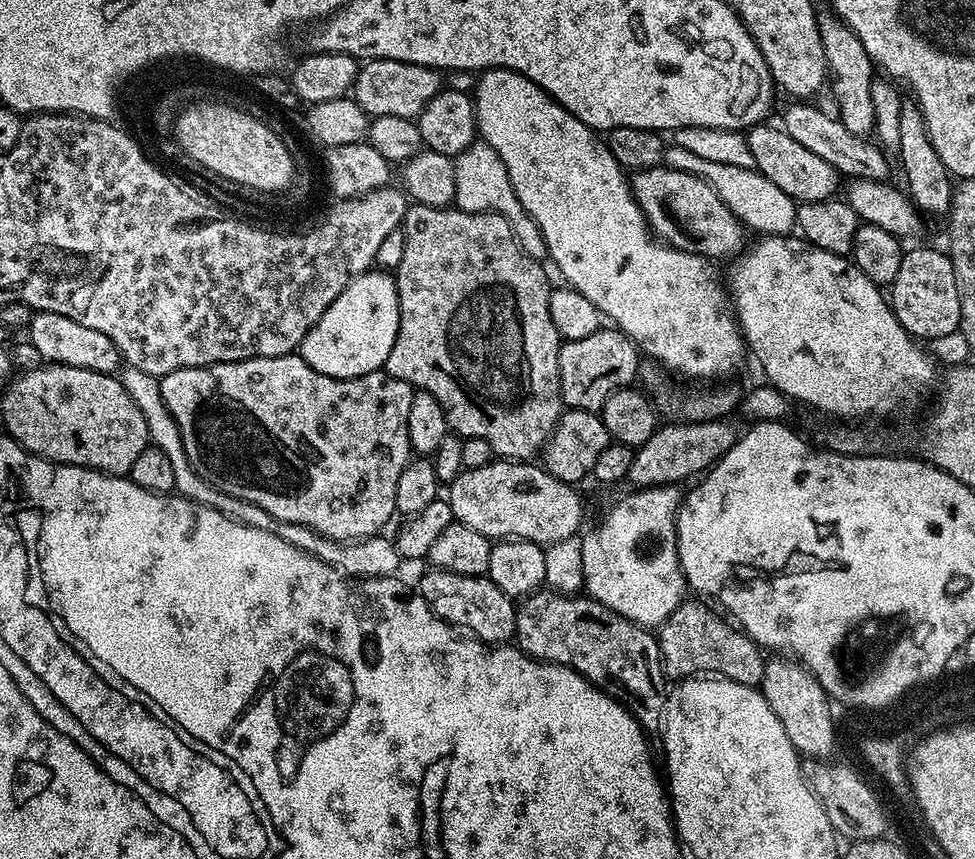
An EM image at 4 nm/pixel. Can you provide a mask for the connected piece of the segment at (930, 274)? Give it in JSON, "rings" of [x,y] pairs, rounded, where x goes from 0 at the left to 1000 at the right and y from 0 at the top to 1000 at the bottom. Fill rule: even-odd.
{"rings":[[[932,288],[925,300],[925,310],[921,314],[921,324],[913,332],[913,353],[915,367],[941,397],[955,398],[958,393],[966,393],[966,389],[982,385],[984,380],[984,352],[982,329],[978,328],[978,310],[975,300],[960,289]]]}

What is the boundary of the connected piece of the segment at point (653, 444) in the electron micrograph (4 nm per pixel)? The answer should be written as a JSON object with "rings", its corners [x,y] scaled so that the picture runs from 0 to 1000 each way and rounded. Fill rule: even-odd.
{"rings":[[[745,487],[698,492],[674,497],[664,515],[649,527],[644,559],[651,561],[651,567],[691,566],[714,551],[717,553],[746,529],[759,509],[759,501]]]}

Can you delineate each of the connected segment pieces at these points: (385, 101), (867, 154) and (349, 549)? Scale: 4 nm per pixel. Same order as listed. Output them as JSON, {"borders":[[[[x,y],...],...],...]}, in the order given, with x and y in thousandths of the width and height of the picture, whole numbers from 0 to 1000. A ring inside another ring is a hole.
{"borders":[[[[375,70],[369,75],[365,94],[361,97],[360,115],[378,137],[407,135],[422,140],[453,106],[453,88],[448,80],[432,75],[408,72],[407,70]]],[[[808,119],[804,132],[798,139],[799,148],[803,149],[814,165],[827,170],[839,184],[851,189],[855,198],[861,200],[863,206],[877,207],[880,210],[906,210],[910,211],[911,186],[907,177],[898,168],[893,168],[893,162],[885,161],[868,151],[868,147],[856,134],[848,135],[841,126],[836,126],[833,119]]],[[[128,427],[123,433],[122,440],[125,449],[129,449],[129,459],[133,459],[133,463],[137,463],[142,477],[146,477],[146,487],[150,487],[153,513],[159,522],[166,524],[166,529],[170,529],[170,533],[174,533],[174,542],[178,546],[181,573],[184,576],[191,579],[192,582],[215,589],[244,608],[261,612],[265,617],[285,622],[285,626],[293,626],[293,631],[306,636],[306,640],[343,659],[358,673],[400,671],[407,665],[405,661],[412,657],[412,648],[408,645],[405,632],[399,625],[397,629],[397,623],[387,622],[376,624],[373,629],[362,629],[360,631],[339,629],[330,622],[326,622],[318,612],[303,610],[302,608],[289,608],[285,603],[281,603],[281,598],[273,598],[273,594],[269,594],[269,589],[261,589],[261,584],[252,584],[248,580],[240,580],[236,575],[224,570],[218,563],[207,558],[195,542],[195,538],[191,533],[191,524],[187,519],[187,505],[183,505],[183,496],[178,491],[178,487],[174,482],[174,477],[170,477],[170,468],[166,468],[163,441],[150,435],[150,431],[133,427]]]]}

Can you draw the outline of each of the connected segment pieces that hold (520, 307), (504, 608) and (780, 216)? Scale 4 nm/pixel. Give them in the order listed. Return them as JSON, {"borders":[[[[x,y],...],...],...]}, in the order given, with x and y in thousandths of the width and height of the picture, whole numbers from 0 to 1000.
{"borders":[[[[424,236],[414,251],[414,290],[412,305],[404,314],[408,352],[410,353],[410,374],[408,375],[408,393],[404,393],[404,407],[400,407],[400,417],[396,417],[393,432],[404,440],[423,448],[424,453],[445,459],[449,463],[453,477],[457,482],[461,499],[473,510],[485,508],[498,510],[503,515],[506,527],[510,532],[524,537],[545,537],[557,523],[566,509],[566,502],[574,489],[574,481],[581,471],[574,458],[574,437],[572,435],[572,412],[576,392],[568,380],[568,370],[564,370],[564,347],[567,336],[562,335],[562,321],[558,318],[558,307],[542,299],[528,279],[527,268],[523,258],[515,249],[509,247],[480,248],[467,240],[446,242],[436,237]]],[[[443,661],[432,673],[429,688],[446,717],[498,750],[513,752],[529,739],[530,704],[526,695],[511,687],[499,669],[466,668],[462,664]]],[[[690,166],[682,171],[681,191],[691,198],[699,198],[704,203],[712,203],[720,207],[749,240],[752,249],[759,255],[764,267],[775,269],[775,272],[785,275],[807,275],[816,265],[816,240],[817,234],[806,226],[806,221],[801,221],[799,217],[794,217],[790,207],[786,207],[774,196],[765,193],[745,193],[745,189],[732,189],[728,184],[716,184],[708,175],[699,175],[699,170]]]]}

